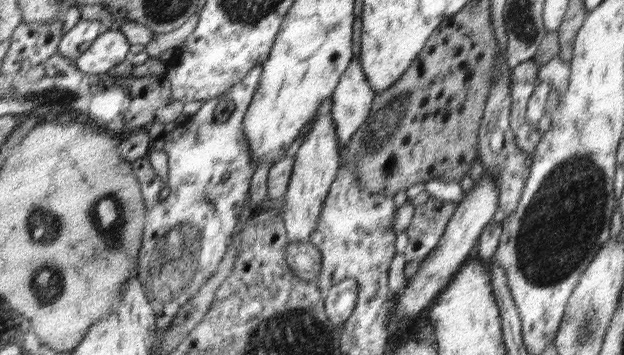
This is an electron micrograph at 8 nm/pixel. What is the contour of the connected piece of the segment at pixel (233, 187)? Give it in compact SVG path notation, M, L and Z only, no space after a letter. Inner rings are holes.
M261 65L249 70L241 82L237 82L222 96L205 101L196 114L182 118L171 132L164 133L151 141L147 154L132 162L132 171L140 184L140 191L147 208L142 246L138 253L139 278L144 283L145 295L155 313L157 335L167 331L167 327L171 325L173 317L179 312L181 306L199 291L201 285L205 284L210 276L213 276L228 245L232 242L233 235L241 227L239 214L247 198L251 177L257 169L257 161L251 159L251 147L245 140L245 133L241 126L256 96L255 90L259 86L261 74L263 74ZM222 100L233 102L235 110L225 122L219 123L215 121L214 112ZM155 150L163 150L168 156L167 178L155 174L150 165L149 154ZM163 188L169 190L169 195L161 200L159 192Z

